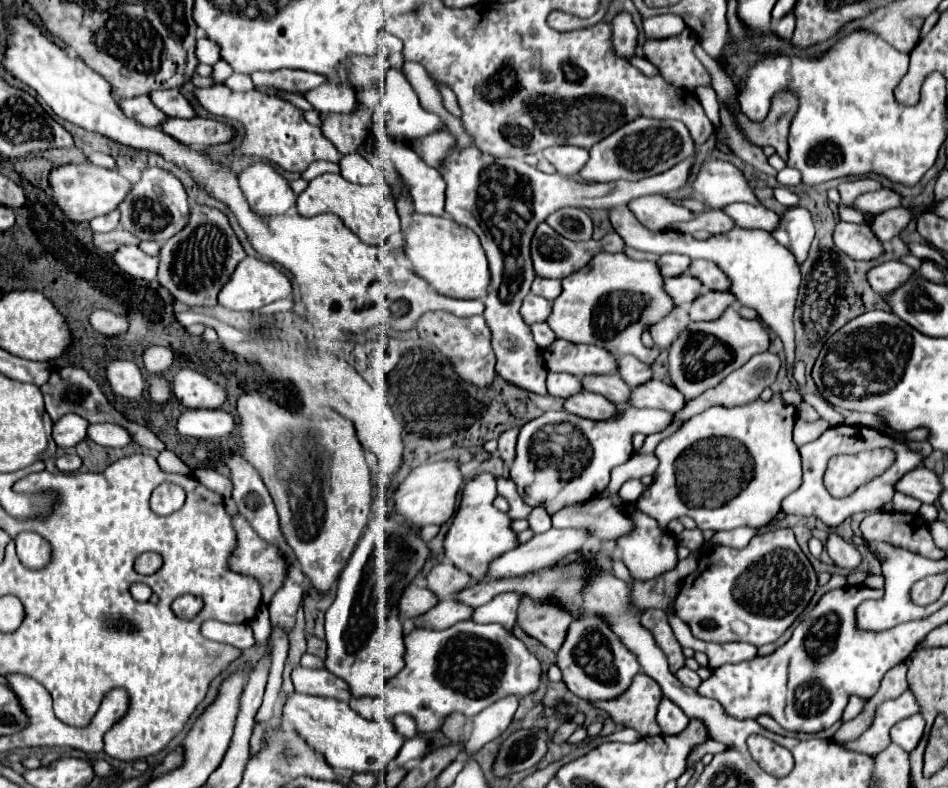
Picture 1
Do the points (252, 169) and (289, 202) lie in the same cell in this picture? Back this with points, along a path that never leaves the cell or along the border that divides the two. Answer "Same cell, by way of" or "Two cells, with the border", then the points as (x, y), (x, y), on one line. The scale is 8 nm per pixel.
Same cell, by way of (271, 184)

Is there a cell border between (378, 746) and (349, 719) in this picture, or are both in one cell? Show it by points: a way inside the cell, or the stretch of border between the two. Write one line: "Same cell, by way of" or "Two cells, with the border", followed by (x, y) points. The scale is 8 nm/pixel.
Same cell, by way of (375, 737)

